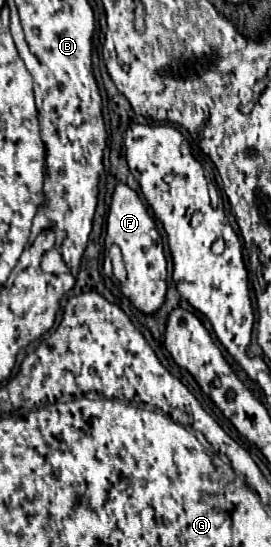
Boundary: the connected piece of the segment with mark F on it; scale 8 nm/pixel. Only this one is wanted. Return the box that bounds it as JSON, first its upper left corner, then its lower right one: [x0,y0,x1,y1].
[106,183,166,313]

